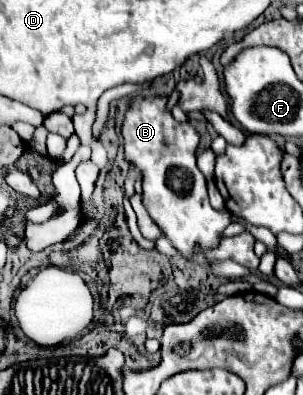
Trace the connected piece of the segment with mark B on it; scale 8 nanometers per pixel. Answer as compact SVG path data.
M164 96L130 98L122 122L124 160L140 170L142 202L150 218L160 226L162 234L176 246L182 256L192 258L194 244L200 244L200 252L218 244L218 234L230 224L230 212L212 210L204 174L196 166L200 134L192 124L174 120L166 102L168 98Z

